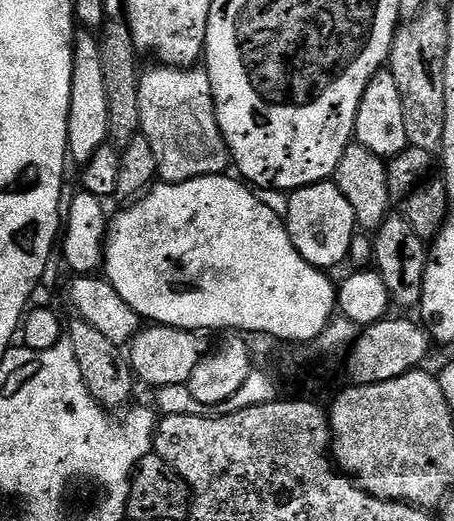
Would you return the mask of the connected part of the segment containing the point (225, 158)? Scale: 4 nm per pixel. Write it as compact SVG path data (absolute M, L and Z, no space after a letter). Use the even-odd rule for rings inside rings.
M156 67L140 74L141 82L137 88L139 95L140 136L151 143L155 151L157 176L165 183L183 183L200 177L219 177L230 168L229 148L223 139L219 119L213 102L213 92L209 74L201 67Z

